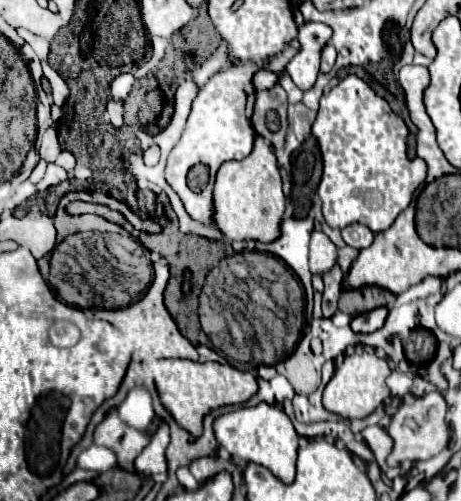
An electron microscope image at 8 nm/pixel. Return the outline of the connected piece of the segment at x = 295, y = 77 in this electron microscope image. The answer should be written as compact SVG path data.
M304 23L298 31L300 51L284 67L284 75L290 75L292 81L302 89L310 89L320 71L322 47L332 39L332 29L324 23Z

